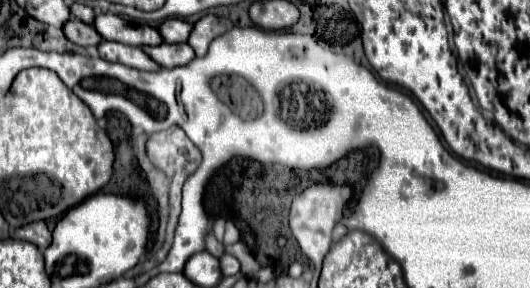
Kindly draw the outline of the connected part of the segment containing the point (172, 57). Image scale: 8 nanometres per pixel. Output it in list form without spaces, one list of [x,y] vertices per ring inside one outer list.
[[[161,42],[157,46],[141,46],[141,50],[145,54],[149,54],[149,58],[153,58],[163,68],[183,66],[183,64],[189,64],[195,58],[195,54],[193,54],[189,44],[167,44],[167,42]]]

